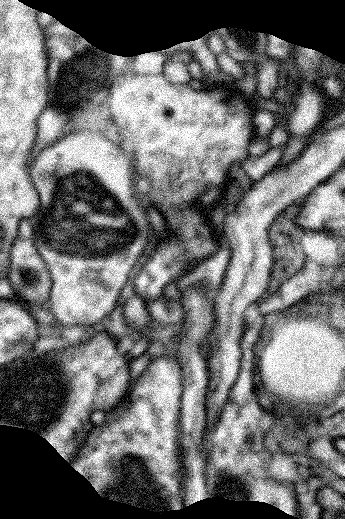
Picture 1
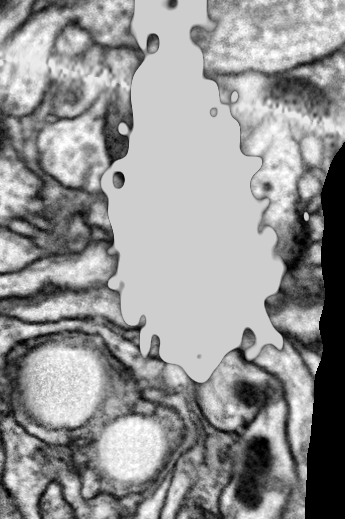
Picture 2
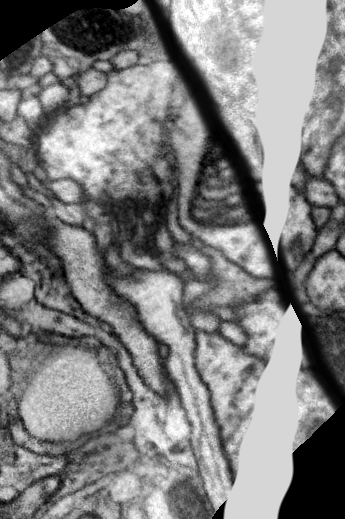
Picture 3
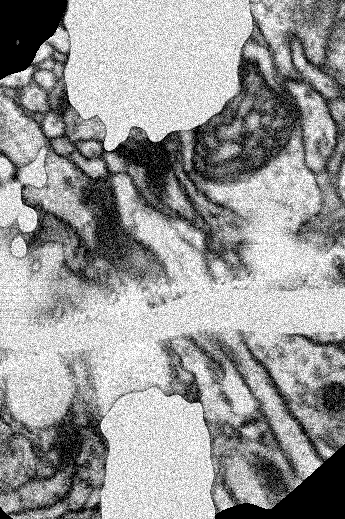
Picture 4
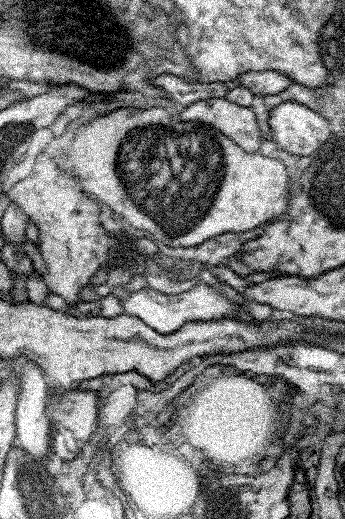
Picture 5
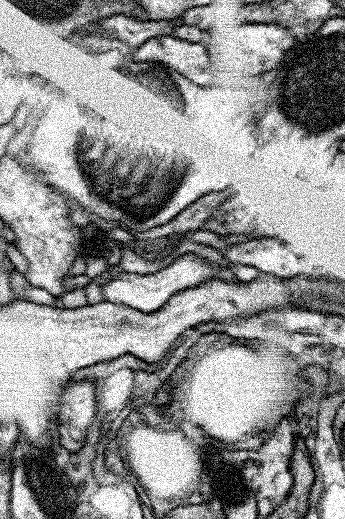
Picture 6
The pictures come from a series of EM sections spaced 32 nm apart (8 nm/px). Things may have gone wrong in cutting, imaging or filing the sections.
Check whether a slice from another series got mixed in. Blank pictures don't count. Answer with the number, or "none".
none

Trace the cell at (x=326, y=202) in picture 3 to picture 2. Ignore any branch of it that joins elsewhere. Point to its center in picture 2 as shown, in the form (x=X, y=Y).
(x=123, y=60)

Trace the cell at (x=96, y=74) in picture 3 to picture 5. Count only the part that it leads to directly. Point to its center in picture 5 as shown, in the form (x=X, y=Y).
(x=14, y=223)

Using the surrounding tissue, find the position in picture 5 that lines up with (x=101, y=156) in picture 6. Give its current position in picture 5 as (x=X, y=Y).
(x=139, y=169)

